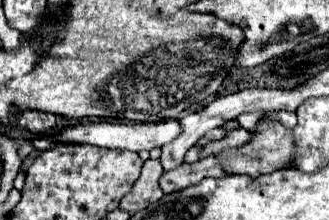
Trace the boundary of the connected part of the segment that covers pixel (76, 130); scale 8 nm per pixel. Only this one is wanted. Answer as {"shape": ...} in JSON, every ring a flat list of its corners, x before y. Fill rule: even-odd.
{"shape":[[90,122,90,124,76,124,68,126,60,134,60,142,72,144,72,142,84,142,100,148,124,148,132,152,142,152,142,150,152,150,160,148,166,142,174,140,180,134,180,124,178,122,154,122,154,124,134,124,134,122]]}

